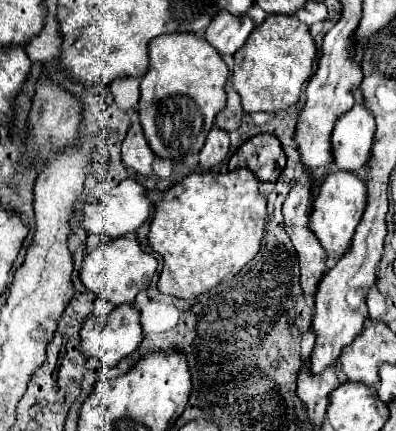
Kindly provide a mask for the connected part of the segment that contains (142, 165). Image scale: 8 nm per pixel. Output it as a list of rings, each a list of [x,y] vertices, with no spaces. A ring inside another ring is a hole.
[[[136,122],[130,126],[126,140],[122,142],[122,164],[140,176],[152,176],[154,152],[150,150],[142,126]]]

